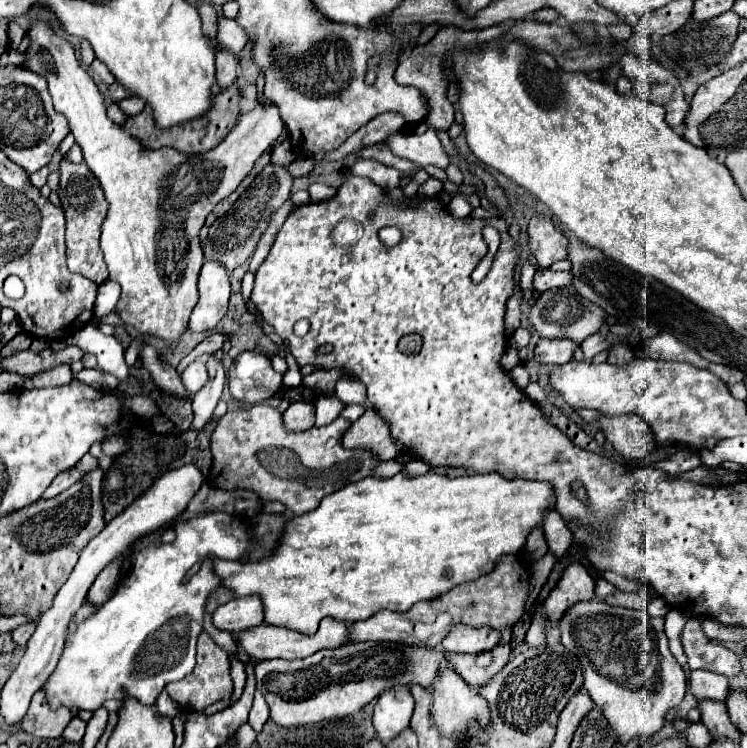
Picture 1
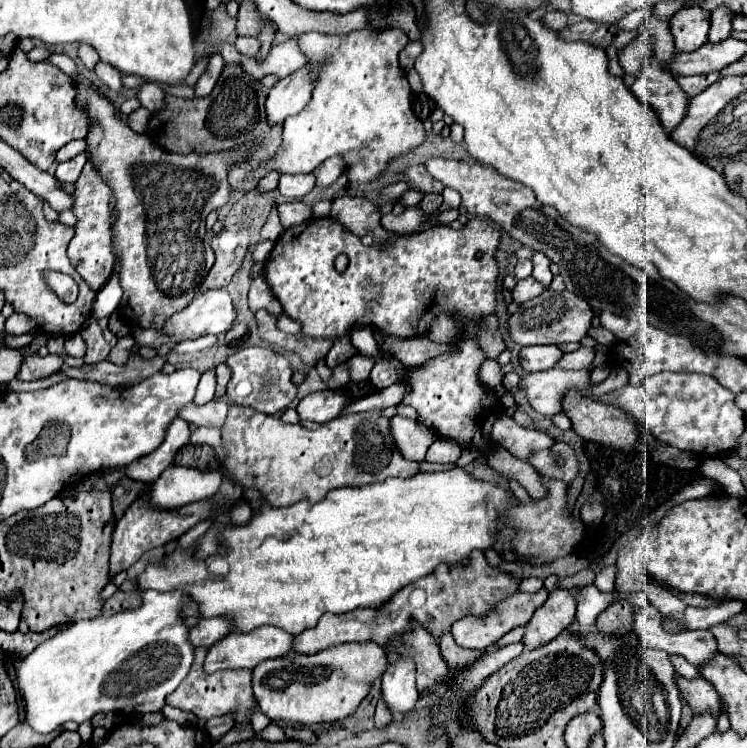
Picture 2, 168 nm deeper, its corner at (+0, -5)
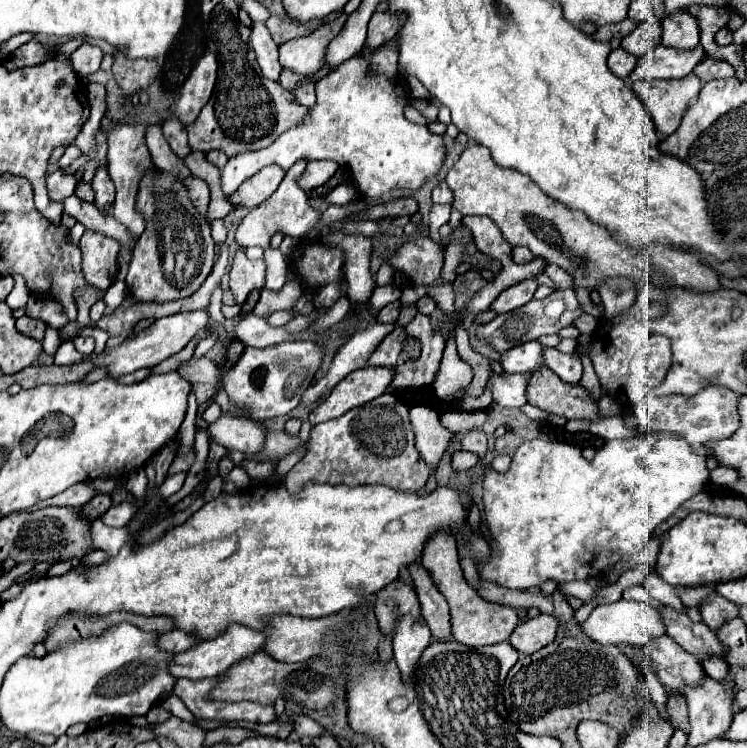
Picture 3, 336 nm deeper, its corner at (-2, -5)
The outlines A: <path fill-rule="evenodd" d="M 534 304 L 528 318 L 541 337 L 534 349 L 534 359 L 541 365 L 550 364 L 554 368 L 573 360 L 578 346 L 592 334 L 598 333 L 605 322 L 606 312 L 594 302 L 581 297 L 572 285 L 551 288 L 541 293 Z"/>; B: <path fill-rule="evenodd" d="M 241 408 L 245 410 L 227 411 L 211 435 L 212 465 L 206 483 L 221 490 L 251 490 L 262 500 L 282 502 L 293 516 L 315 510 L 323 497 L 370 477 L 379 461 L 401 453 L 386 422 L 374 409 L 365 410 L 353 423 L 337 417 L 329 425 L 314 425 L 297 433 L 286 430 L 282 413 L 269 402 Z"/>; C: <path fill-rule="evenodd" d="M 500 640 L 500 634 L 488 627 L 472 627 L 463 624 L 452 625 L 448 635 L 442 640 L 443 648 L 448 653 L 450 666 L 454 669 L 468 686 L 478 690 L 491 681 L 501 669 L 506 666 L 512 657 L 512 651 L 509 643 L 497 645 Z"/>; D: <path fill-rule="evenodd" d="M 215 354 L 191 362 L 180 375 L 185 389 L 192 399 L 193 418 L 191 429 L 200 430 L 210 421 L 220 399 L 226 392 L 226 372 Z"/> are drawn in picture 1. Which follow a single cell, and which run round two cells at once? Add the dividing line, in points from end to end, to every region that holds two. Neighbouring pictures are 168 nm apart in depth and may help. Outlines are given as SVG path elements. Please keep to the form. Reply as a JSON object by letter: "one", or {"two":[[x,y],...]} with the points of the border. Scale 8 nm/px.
{"A":{"two":[[541,339],[543,337],[568,338],[579,344]]},"B":{"two":[[352,423],[343,432],[341,444],[347,449],[367,449],[378,461]]},"C":{"two":[[497,646],[479,653],[448,653]]},"D":{"two":[[205,360],[208,380],[190,396]]}}

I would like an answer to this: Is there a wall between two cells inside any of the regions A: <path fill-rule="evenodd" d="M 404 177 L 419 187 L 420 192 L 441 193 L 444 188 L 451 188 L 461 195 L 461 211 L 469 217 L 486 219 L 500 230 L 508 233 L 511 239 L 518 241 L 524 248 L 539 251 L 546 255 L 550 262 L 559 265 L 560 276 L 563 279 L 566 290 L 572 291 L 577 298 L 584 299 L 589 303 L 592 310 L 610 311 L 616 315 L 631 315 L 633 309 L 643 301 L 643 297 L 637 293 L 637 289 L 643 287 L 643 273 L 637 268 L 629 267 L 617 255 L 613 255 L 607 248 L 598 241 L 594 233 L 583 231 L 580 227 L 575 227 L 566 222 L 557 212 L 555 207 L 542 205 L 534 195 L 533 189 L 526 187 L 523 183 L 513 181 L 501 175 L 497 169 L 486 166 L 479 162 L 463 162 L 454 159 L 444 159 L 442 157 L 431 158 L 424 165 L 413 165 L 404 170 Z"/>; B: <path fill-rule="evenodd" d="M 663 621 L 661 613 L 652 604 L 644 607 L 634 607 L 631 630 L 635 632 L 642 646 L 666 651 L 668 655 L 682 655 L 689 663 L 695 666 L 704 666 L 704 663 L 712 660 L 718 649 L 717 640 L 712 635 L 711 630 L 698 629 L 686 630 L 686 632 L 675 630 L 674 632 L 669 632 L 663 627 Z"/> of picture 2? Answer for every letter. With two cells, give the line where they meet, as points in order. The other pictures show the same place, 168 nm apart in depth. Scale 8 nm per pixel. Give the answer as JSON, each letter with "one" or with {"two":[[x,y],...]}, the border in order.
{"A":{"two":[[424,165],[426,170],[444,187]]},"B":"one"}

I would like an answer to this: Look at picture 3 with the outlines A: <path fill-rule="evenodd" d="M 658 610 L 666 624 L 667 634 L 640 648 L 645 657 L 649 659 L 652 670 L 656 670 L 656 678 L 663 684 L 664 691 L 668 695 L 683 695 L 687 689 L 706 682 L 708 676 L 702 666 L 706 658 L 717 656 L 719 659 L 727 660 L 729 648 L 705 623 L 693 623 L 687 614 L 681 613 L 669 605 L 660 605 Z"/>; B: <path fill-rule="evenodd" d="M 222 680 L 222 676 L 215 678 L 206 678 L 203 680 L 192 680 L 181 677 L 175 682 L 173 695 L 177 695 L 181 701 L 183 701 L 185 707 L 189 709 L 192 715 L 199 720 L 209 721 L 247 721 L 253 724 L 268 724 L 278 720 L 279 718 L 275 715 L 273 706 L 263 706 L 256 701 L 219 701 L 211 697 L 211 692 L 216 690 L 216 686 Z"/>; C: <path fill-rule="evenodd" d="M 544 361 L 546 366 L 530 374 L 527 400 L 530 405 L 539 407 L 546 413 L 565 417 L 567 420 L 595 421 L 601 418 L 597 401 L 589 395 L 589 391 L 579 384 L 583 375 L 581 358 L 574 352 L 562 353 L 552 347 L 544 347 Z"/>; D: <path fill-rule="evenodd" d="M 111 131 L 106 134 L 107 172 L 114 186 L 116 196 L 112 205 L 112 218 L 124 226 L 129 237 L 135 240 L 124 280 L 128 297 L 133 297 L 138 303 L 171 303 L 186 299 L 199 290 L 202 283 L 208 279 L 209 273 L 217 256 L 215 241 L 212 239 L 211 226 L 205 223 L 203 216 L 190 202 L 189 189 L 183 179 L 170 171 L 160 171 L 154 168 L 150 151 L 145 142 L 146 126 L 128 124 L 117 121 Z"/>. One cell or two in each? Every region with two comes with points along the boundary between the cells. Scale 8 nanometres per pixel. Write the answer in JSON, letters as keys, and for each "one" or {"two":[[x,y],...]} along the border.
{"A":{"two":[[666,636],[670,636],[701,664]]},"B":"one","C":{"two":[[546,367],[567,382],[578,382]]},"D":{"two":[[153,168],[140,176],[135,192],[133,207],[144,219],[144,228],[134,239]]}}

